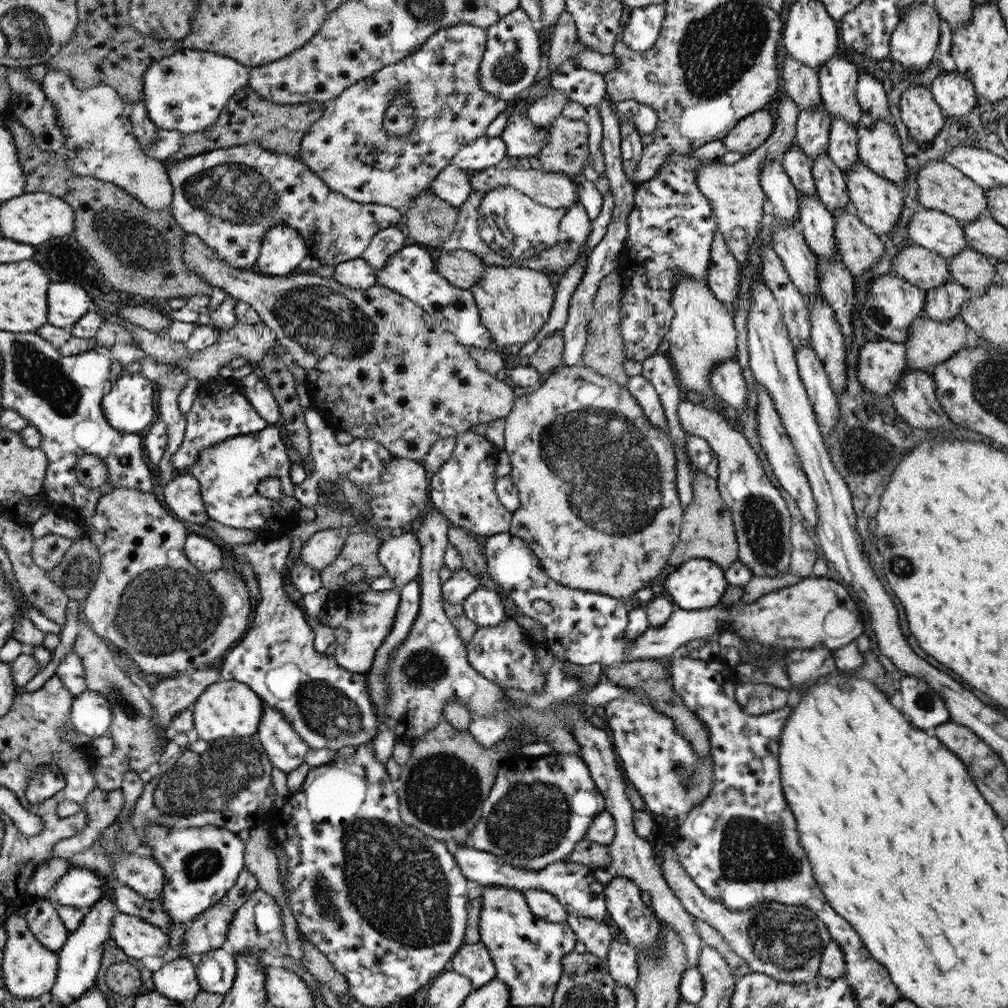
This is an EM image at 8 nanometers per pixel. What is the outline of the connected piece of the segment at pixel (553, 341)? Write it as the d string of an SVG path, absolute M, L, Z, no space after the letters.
M560 329L544 338L536 346L534 354L526 357L525 363L546 376L560 368L563 363L564 349L563 329Z

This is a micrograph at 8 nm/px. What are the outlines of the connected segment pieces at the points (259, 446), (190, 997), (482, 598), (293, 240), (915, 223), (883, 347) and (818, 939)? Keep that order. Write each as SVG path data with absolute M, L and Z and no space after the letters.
M268 425L264 431L238 436L207 448L201 453L197 464L182 471L182 474L191 474L199 480L203 504L211 520L230 528L254 529L258 531L258 536L274 539L288 534L301 521L301 514L284 511L274 500L260 497L257 489L264 478L276 477L281 482L283 494L294 496L290 466L292 464L280 434L274 425Z
M186 957L164 963L160 970L152 974L152 981L156 992L185 1005L189 1005L202 990L195 965Z
M482 586L464 599L462 608L466 617L480 627L496 626L507 617L500 593Z
M275 224L267 232L256 271L272 276L290 274L308 254L307 241L299 230L286 224Z
M918 208L908 224L908 235L916 245L923 246L948 259L970 247L964 237L962 223L946 212Z
M887 339L884 342L862 344L856 363L858 382L874 394L890 394L898 386L904 370L909 368L905 343Z
M667 842L662 846L662 875L668 883L668 887L674 891L674 895L680 899L682 907L695 918L706 922L715 930L720 932L724 941L730 946L730 949L738 956L742 956L746 960L746 965L753 972L770 976L776 981L788 984L802 984L812 981L819 973L822 953L827 948L827 945L832 942L829 934L829 929L824 925L824 922L812 912L812 909L804 906L792 906L790 904L781 904L776 901L768 901L760 903L760 905L752 906L749 910L732 911L725 908L722 904L712 900L710 896L706 896L701 888L698 888L692 878L686 874L686 870L682 864L678 862L678 856L674 852L675 845L672 842Z

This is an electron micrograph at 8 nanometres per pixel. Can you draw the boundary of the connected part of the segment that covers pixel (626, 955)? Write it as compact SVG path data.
M614 939L606 957L612 979L620 987L628 988L632 993L637 990L639 984L638 956L637 951L628 944L622 944Z

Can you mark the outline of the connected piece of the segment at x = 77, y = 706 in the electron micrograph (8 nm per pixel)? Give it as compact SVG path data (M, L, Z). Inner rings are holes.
M86 690L75 695L71 704L72 726L79 733L90 737L108 736L112 723L111 709L104 694Z

